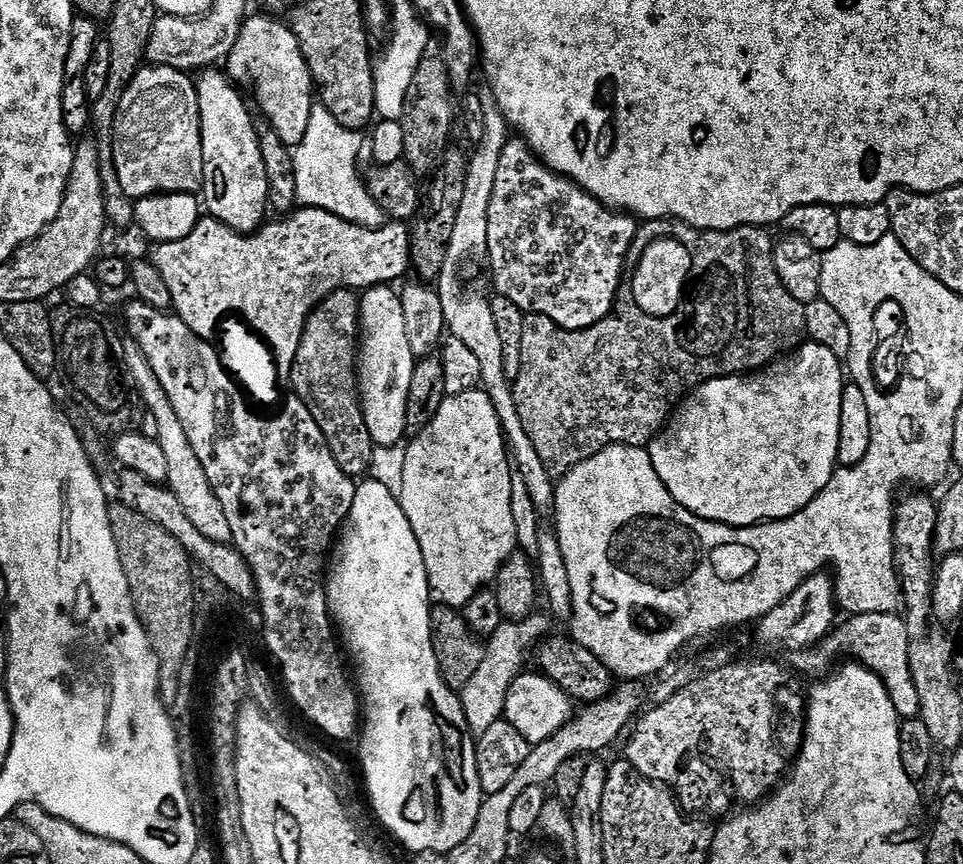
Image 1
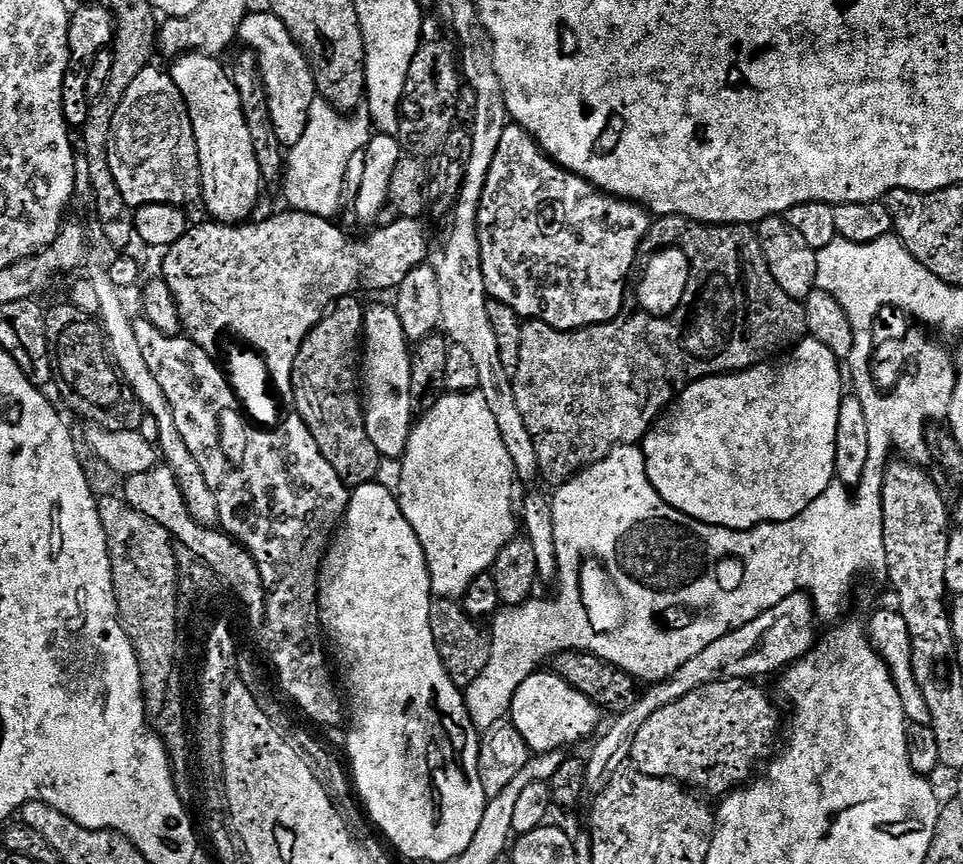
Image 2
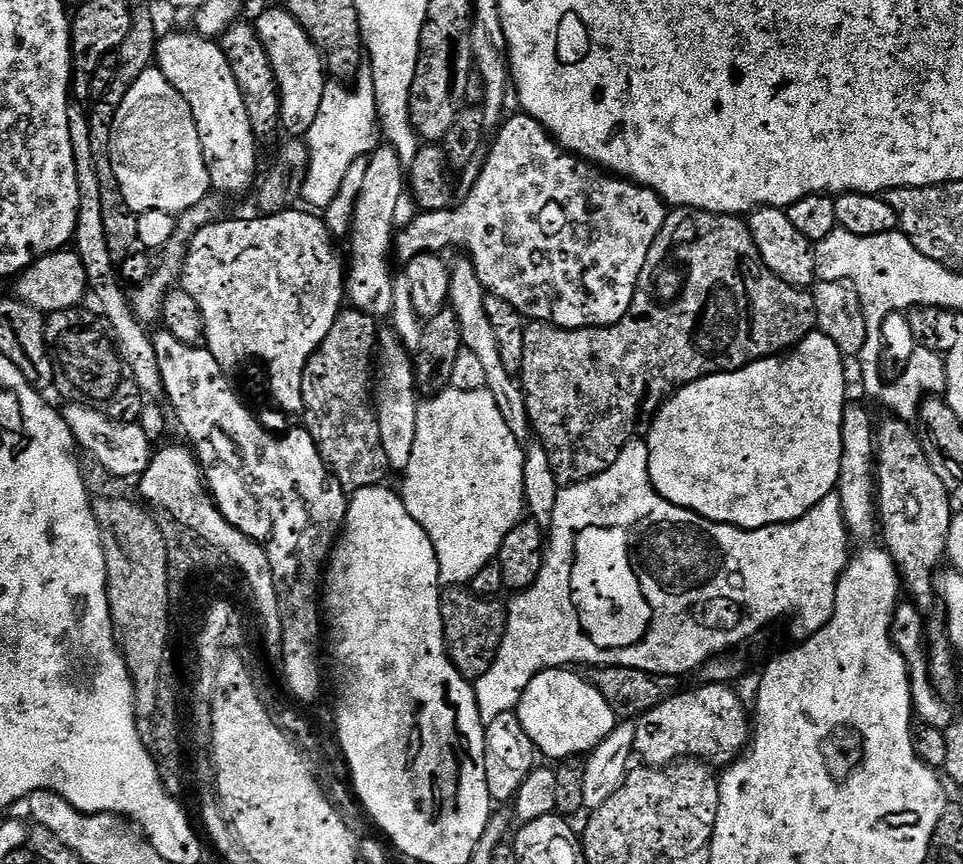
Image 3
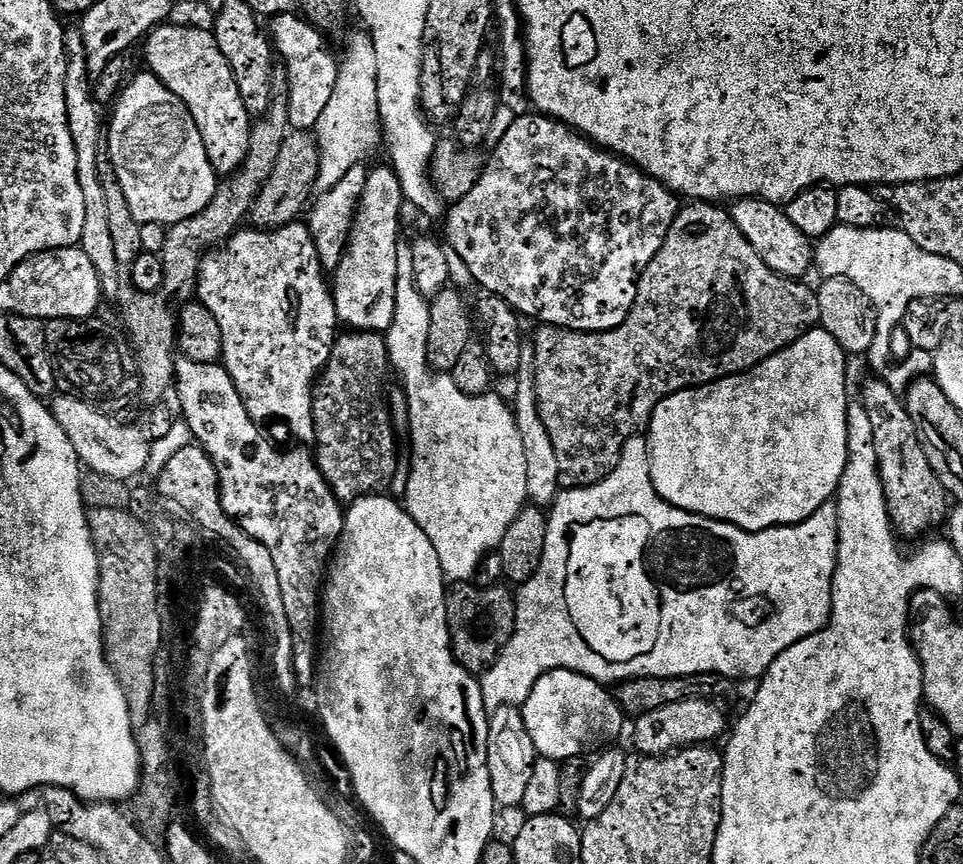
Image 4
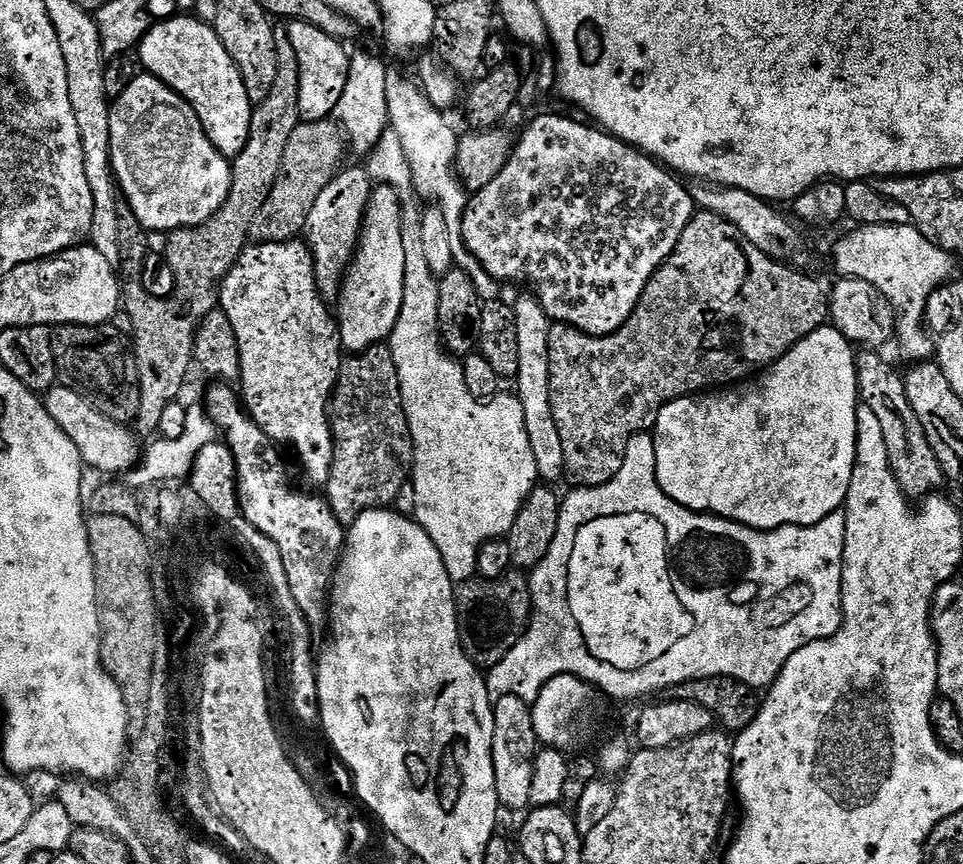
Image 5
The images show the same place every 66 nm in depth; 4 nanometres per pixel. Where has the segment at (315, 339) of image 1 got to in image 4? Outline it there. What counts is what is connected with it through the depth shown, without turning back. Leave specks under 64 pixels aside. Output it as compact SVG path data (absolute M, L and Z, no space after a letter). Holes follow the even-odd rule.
M357 331L355 334L337 335L328 364L312 389L312 417L316 427L314 459L320 466L324 481L341 502L360 500L379 493L383 484L396 476L396 432L392 429L392 416L384 401L384 375L390 372L388 342L379 332Z

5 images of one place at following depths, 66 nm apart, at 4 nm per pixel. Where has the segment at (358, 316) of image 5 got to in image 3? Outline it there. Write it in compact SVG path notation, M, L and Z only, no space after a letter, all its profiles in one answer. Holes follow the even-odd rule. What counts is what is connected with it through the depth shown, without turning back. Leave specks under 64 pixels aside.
M387 142L381 143L367 157L366 178L362 181L362 194L358 194L355 213L352 215L352 227L349 231L350 254L348 269L345 277L345 293L349 303L357 311L364 312L373 318L389 317L395 308L396 286L392 280L392 251L394 248L394 233L396 225L396 211L400 208L400 199L406 196L406 165L400 160L398 154Z

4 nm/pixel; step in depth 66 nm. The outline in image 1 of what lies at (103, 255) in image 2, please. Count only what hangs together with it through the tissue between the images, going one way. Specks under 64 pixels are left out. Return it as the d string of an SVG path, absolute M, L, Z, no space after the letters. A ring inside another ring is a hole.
M125 343L124 357L126 358L127 368L136 382L136 388L140 392L145 409L147 412L153 413L157 419L157 440L162 450L165 451L168 487L178 498L178 502L182 503L182 508L186 511L186 516L190 522L194 523L194 526L206 538L210 538L216 544L231 543L233 531L230 529L230 522L227 521L226 510L223 509L222 502L219 502L210 486L205 468L199 462L197 454L194 453L194 448L190 445L186 430L183 429L182 422L179 421L178 414L174 411L173 403L170 402L169 395L166 394L160 376L157 375L154 368L149 366L148 359L137 343Z

